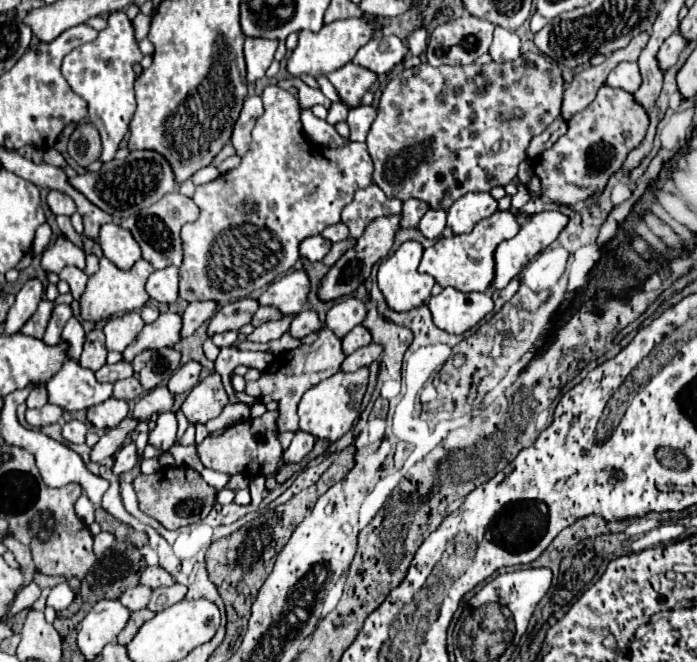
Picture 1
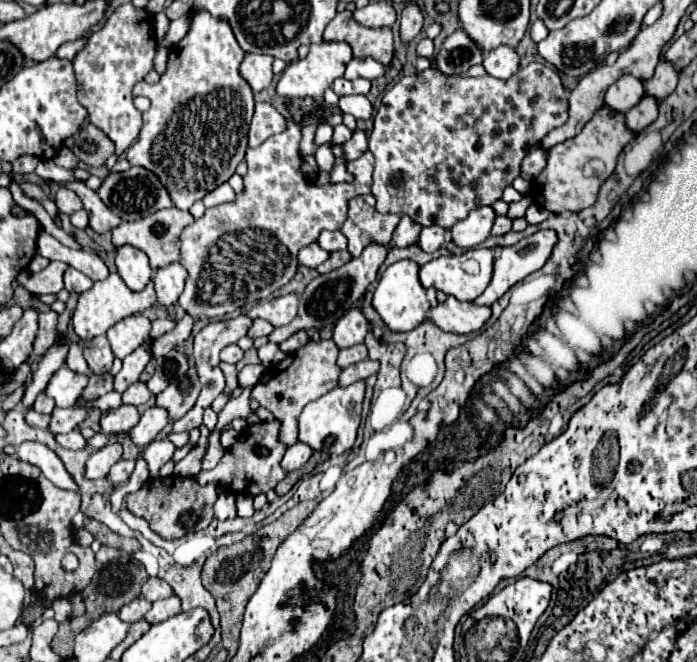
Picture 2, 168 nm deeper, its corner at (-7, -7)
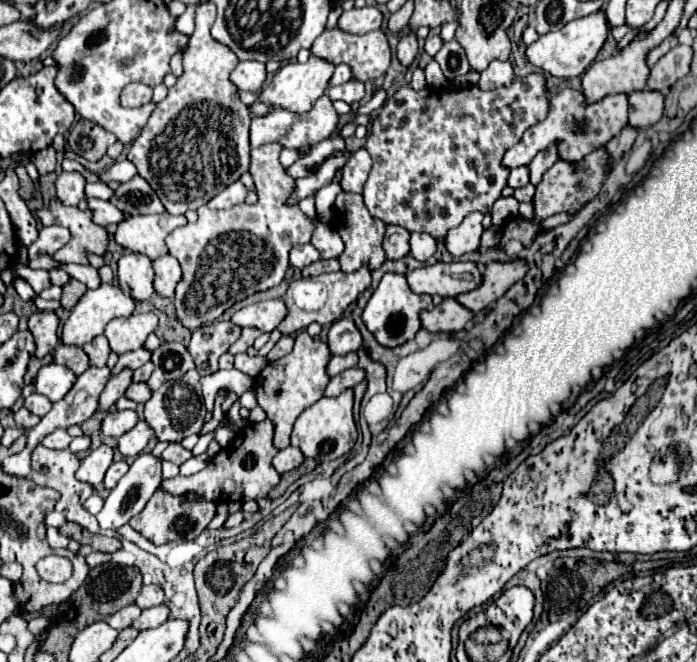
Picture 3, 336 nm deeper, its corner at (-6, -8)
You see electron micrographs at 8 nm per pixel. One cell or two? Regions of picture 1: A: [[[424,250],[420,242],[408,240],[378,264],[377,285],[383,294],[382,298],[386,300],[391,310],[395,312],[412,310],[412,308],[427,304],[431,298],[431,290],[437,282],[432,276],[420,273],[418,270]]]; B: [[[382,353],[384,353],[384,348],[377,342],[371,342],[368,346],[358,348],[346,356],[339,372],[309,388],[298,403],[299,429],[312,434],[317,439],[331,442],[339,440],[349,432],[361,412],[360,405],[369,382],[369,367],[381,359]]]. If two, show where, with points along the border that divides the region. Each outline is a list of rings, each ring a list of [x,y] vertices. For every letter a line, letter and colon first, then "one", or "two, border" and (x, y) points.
A: one
B: two, border (368, 367), (364, 365), (354, 371), (340, 369)

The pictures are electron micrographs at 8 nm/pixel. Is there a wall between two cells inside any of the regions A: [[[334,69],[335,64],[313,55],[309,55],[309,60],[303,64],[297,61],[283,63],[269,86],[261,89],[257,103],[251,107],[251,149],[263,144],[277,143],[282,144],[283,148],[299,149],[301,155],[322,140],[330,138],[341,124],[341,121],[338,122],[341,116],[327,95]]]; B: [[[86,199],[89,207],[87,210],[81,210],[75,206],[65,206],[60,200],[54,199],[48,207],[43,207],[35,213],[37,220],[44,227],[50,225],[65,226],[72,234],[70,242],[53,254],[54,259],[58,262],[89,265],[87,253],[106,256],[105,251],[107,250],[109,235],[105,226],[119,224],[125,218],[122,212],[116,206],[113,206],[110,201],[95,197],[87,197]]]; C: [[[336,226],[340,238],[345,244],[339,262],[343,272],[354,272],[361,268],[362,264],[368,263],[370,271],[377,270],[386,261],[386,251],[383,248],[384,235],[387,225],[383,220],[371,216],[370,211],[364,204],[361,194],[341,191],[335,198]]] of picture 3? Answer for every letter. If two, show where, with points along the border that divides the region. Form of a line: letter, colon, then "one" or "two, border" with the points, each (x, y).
A: two, border (326, 93), (307, 111), (296, 112), (277, 107), (271, 108), (262, 115), (253, 114)
B: two, border (90, 209), (92, 220), (104, 227)
C: one

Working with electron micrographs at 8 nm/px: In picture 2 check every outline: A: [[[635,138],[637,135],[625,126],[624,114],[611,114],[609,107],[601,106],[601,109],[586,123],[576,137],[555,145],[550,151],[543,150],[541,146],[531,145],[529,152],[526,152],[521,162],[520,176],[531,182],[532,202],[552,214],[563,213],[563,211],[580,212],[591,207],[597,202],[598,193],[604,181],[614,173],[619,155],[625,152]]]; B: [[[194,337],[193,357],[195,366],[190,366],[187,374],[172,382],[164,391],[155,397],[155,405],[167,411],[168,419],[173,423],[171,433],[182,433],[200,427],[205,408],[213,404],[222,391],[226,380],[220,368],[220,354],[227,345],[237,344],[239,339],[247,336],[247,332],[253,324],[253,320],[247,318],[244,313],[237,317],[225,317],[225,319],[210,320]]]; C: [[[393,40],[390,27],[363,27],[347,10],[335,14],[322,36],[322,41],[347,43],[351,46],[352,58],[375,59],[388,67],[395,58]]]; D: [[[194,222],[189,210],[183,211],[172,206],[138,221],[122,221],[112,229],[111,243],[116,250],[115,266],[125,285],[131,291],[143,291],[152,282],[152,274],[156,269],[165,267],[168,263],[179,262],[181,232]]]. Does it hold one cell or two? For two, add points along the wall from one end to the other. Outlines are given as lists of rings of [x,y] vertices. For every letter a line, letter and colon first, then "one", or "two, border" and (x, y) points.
A: two, border (548, 151), (544, 167), (531, 182)
B: two, border (195, 366), (201, 387), (200, 392), (193, 406), (174, 422)
C: one
D: two, border (116, 250), (123, 245), (134, 246), (142, 250), (154, 271)

